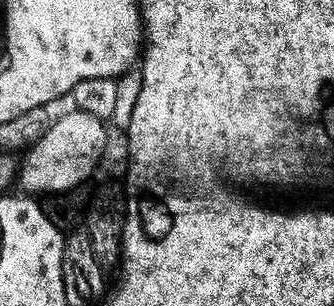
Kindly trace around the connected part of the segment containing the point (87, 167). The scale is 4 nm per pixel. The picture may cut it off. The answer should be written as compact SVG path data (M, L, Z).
M70 110L67 116L62 116L51 123L50 128L37 141L31 144L21 161L17 183L22 183L21 191L26 194L38 194L34 192L66 192L77 184L82 184L94 172L94 167L99 167L102 151L104 150L105 134L107 125L96 119L92 114Z

